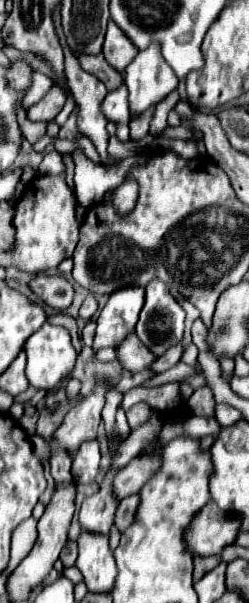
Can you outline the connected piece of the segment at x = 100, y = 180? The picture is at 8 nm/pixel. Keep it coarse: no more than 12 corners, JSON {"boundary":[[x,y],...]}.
{"boundary":[[82,149],[74,151],[74,187],[88,209],[124,181],[140,157],[104,169]]}

